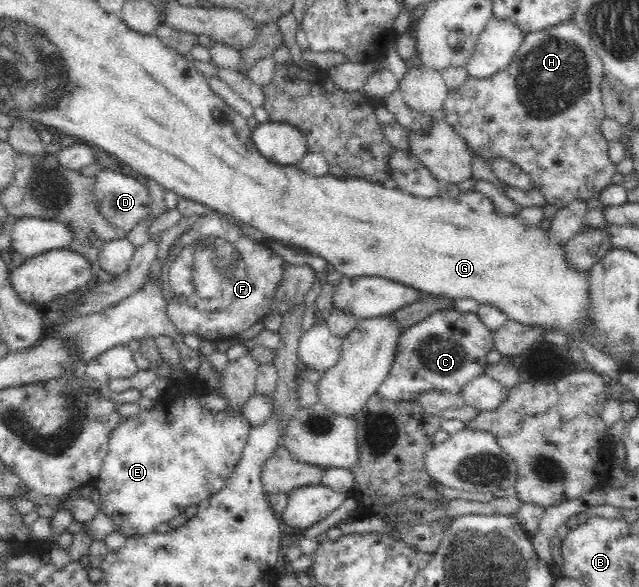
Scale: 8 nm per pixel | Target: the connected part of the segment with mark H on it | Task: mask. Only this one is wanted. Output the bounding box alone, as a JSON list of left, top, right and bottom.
[441,17,615,209]

